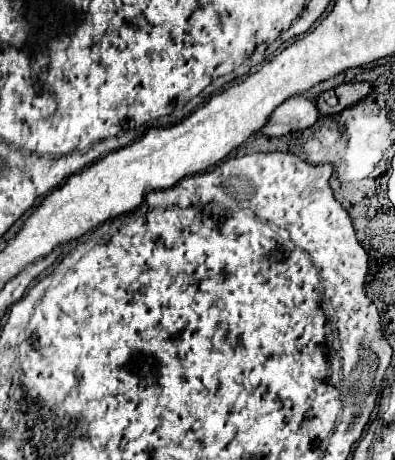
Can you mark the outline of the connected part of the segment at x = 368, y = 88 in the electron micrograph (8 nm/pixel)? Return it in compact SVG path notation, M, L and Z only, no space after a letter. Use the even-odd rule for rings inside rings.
M353 81L353 83L343 83L331 91L325 91L319 99L317 99L317 107L321 115L333 115L333 113L341 113L343 109L359 103L361 99L365 99L369 93L373 93L373 85L367 81Z

